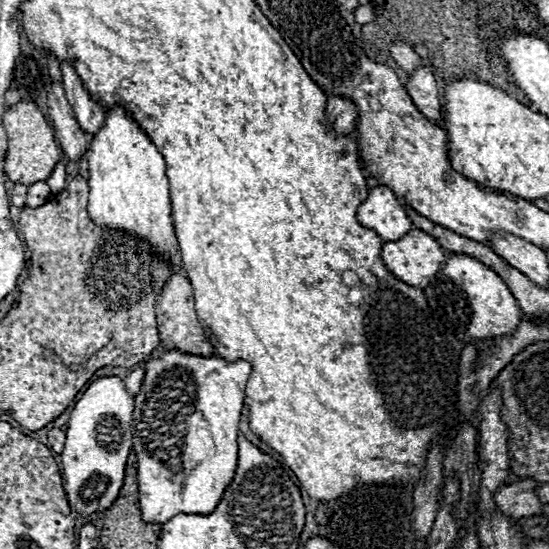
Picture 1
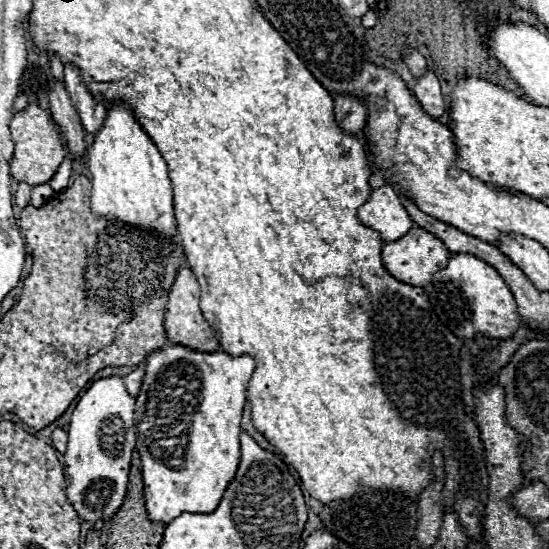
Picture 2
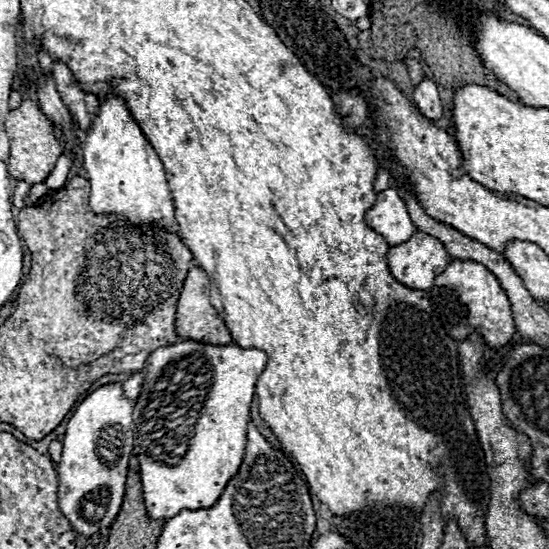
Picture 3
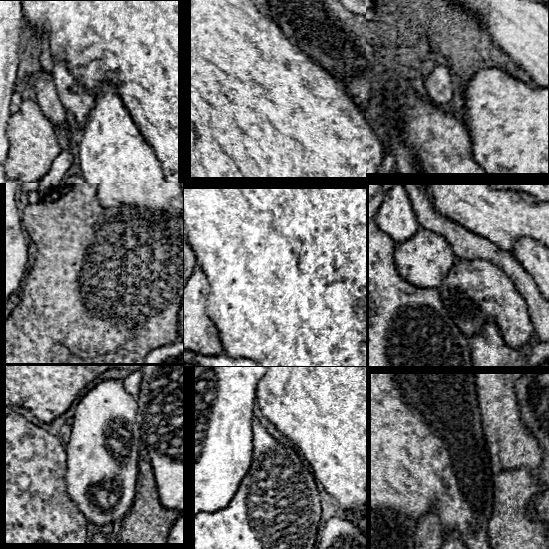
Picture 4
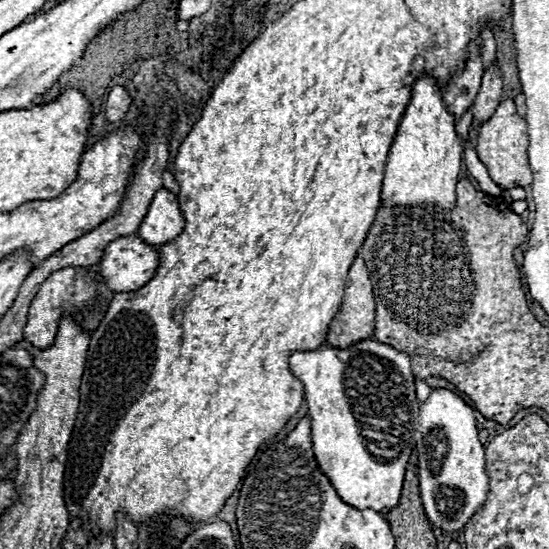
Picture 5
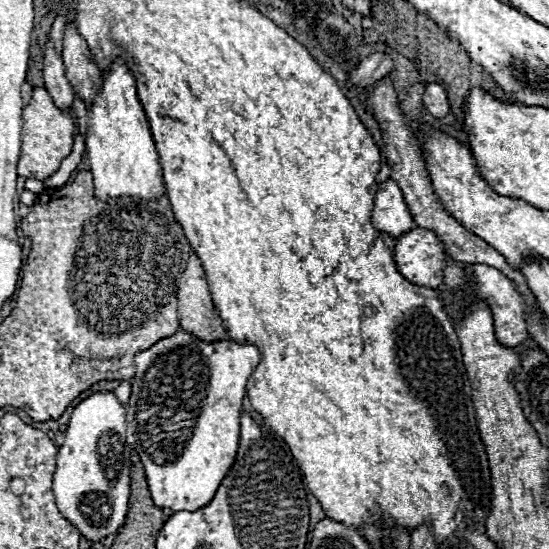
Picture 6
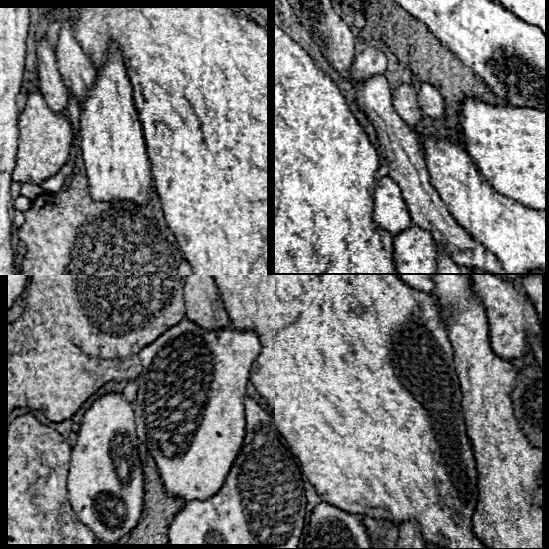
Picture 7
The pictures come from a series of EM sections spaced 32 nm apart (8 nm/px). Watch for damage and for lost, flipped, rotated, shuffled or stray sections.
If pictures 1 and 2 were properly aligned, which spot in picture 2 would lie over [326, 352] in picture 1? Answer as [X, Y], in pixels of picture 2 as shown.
[327, 351]

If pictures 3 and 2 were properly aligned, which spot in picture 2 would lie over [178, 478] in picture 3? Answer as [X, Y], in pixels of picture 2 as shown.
[178, 480]

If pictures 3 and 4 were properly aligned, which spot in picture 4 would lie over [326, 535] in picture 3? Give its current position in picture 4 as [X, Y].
[330, 523]

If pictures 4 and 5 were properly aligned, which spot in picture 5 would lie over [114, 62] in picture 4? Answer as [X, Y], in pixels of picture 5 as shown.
[417, 63]

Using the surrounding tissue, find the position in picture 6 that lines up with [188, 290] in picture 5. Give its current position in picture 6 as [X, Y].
[358, 284]

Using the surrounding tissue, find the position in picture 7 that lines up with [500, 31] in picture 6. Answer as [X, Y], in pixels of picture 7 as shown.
[490, 32]

